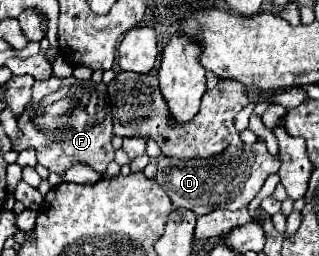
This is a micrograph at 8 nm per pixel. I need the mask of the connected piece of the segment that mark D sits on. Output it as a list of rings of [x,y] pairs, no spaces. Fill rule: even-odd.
[[[256,141],[248,149],[250,149],[250,159],[244,163],[234,163],[234,167],[226,167],[228,171],[224,171],[224,163],[220,161],[222,155],[208,159],[188,159],[188,161],[174,157],[160,157],[156,181],[162,185],[162,189],[176,207],[192,209],[196,215],[206,215],[216,207],[236,211],[240,207],[246,207],[256,197],[266,177],[270,173],[276,173],[280,167],[278,157],[268,153],[266,143]]]

